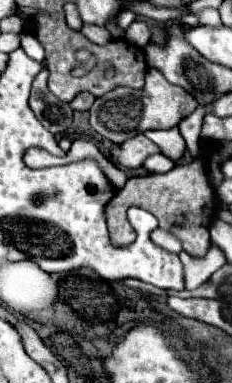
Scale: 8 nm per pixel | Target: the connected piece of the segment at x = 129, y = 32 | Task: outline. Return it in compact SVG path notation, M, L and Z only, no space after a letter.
M136 19L128 29L126 29L126 41L132 41L138 47L146 47L150 41L150 23Z

